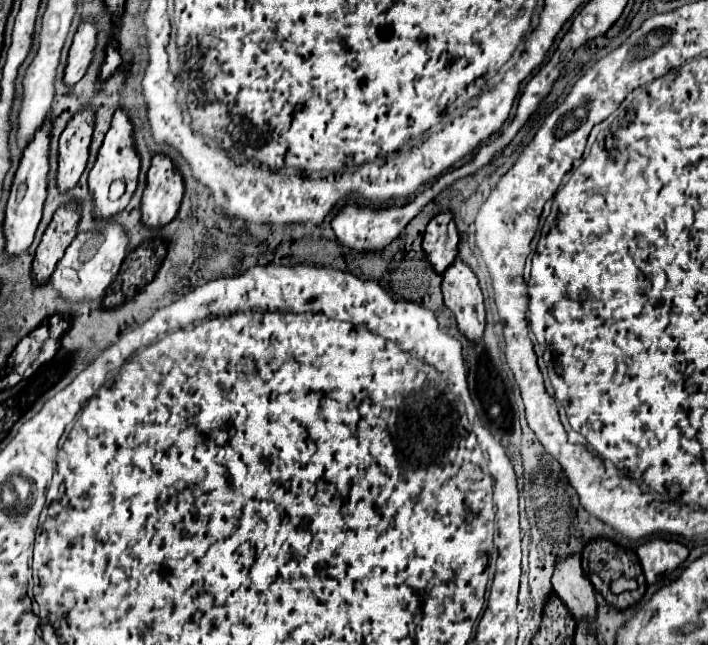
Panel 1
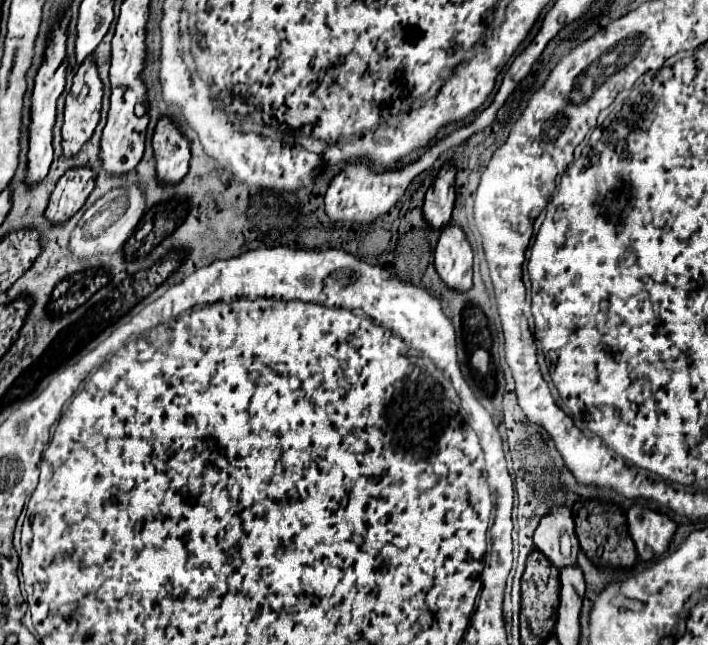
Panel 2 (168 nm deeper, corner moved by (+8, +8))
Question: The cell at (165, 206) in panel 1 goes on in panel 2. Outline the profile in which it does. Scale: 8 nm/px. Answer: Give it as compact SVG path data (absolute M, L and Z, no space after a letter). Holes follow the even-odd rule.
M160 119L152 135L156 177L162 185L176 185L188 173L190 143L170 119Z

